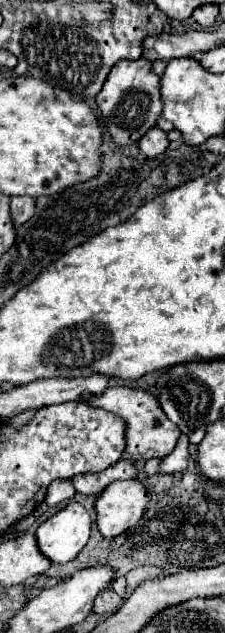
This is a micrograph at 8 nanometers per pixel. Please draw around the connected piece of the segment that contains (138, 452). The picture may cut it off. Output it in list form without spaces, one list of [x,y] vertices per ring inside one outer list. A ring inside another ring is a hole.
[[[111,387],[103,395],[91,397],[89,405],[97,405],[97,407],[111,411],[127,421],[127,449],[125,451],[133,461],[147,461],[151,457],[161,459],[161,457],[169,455],[175,449],[177,439],[181,437],[181,431],[177,429],[175,423],[171,423],[167,419],[167,415],[159,407],[159,401],[155,399],[155,395],[151,395],[143,389]]]

